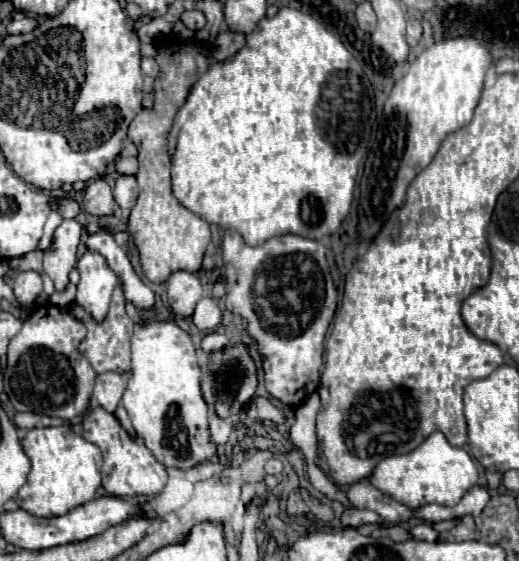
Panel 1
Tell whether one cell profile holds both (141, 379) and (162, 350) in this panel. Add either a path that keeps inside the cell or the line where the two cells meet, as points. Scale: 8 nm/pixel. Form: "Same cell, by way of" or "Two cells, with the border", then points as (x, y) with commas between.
Same cell, by way of (147, 368)

